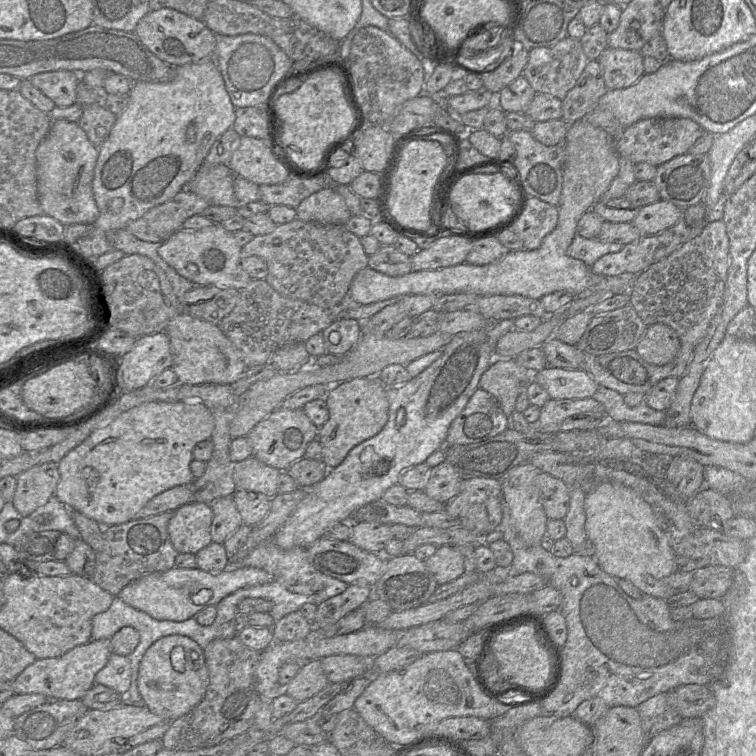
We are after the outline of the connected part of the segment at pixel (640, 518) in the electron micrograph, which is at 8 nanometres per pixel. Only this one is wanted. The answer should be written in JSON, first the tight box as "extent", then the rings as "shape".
{"extent":[584,482,677,600],"shape":[[[603,482],[587,493],[584,508],[586,513],[585,529],[588,539],[595,545],[594,559],[598,565],[614,578],[631,582],[644,594],[665,600],[671,597],[672,589],[667,585],[667,578],[675,572],[677,556],[671,545],[671,535],[658,526],[651,505],[630,487]]]}

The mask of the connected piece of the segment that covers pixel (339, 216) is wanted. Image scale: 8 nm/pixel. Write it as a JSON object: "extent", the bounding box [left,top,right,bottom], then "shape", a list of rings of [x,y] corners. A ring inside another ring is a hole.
{"extent":[296,185,351,225],"shape":[[[333,185],[303,199],[296,207],[297,218],[324,225],[345,225],[351,213]]]}

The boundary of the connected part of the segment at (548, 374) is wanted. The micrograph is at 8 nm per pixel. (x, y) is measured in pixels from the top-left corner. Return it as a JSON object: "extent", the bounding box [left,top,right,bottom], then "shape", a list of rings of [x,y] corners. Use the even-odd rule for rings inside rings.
{"extent":[532,367,599,400],"shape":[[[545,367],[533,372],[532,379],[547,391],[551,399],[557,400],[591,398],[599,387],[583,369]]]}

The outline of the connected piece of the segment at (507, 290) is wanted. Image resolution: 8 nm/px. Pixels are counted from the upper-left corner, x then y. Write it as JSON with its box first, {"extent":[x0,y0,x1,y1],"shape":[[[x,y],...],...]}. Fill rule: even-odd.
{"extent":[346,119,638,305],"shape":[[[586,119],[577,120],[568,126],[565,137],[558,222],[555,229],[543,238],[538,249],[509,251],[501,259],[486,265],[464,262],[437,270],[412,271],[398,277],[391,277],[366,267],[353,278],[346,302],[368,305],[396,296],[456,293],[471,293],[479,296],[521,295],[533,299],[541,299],[557,291],[565,291],[572,295],[578,295],[585,290],[609,290],[614,295],[629,293],[638,274],[596,275],[584,262],[567,254],[567,249],[577,234],[579,219],[600,200],[618,175],[619,158],[615,141],[606,131],[592,125]]]}

